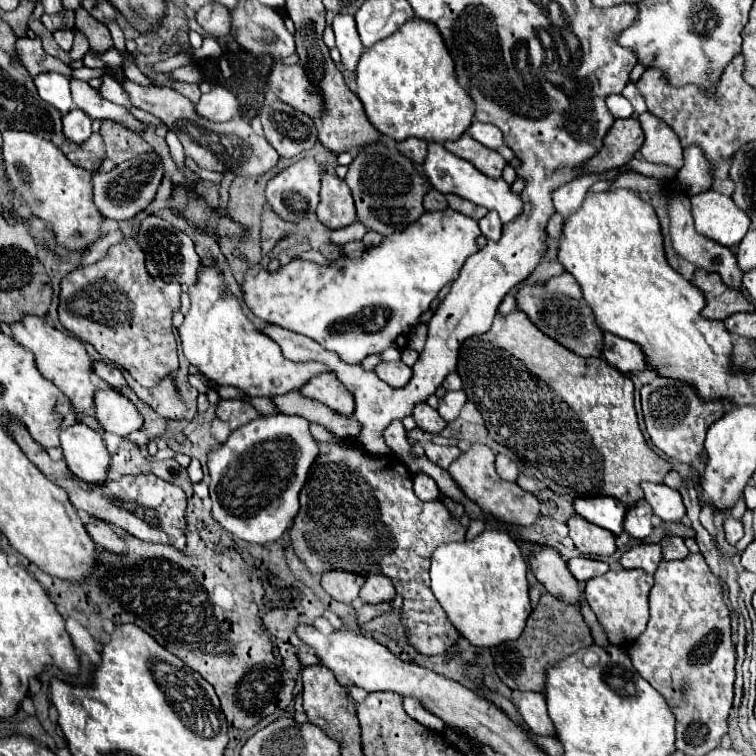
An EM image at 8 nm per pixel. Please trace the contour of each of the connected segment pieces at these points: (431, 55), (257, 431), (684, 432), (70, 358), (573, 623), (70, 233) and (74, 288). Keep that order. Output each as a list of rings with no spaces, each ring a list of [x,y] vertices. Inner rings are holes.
[[[413,17],[391,37],[363,51],[357,75],[357,97],[373,127],[395,139],[417,137],[427,143],[445,143],[461,137],[473,123],[475,105],[459,89],[453,59],[433,23]]]
[[[265,415],[235,429],[219,449],[209,453],[213,517],[223,529],[247,543],[265,545],[277,541],[297,515],[297,495],[317,453],[315,439],[309,433],[309,421],[303,417]]]
[[[657,375],[651,383],[641,387],[641,405],[643,405],[643,417],[645,417],[645,427],[647,433],[657,449],[661,449],[667,457],[673,457],[681,463],[693,463],[697,457],[703,455],[703,441],[705,433],[711,423],[715,423],[719,417],[723,417],[725,411],[725,401],[723,399],[713,399],[713,401],[703,401],[699,399],[697,391],[693,385],[673,379],[673,377],[663,377]]]
[[[27,315],[19,321],[15,321],[15,325],[9,325],[11,333],[13,333],[13,341],[17,345],[21,345],[23,349],[31,351],[37,363],[37,369],[43,377],[47,377],[49,381],[53,381],[73,403],[73,407],[81,413],[93,415],[93,393],[95,393],[95,385],[91,383],[91,359],[83,347],[83,343],[67,333],[57,331],[55,327],[51,327],[49,323],[45,323],[43,317],[35,317],[35,315]]]
[[[543,593],[539,605],[531,611],[527,619],[527,627],[519,639],[501,643],[495,649],[495,669],[501,681],[509,689],[517,691],[543,691],[545,687],[545,667],[553,661],[559,661],[583,647],[593,645],[591,629],[583,621],[579,607],[559,601],[557,597]]]
[[[7,129],[1,145],[11,187],[31,207],[33,215],[47,221],[57,235],[57,243],[67,249],[83,249],[101,237],[101,213],[91,201],[91,173],[75,167],[51,141],[35,133]]]
[[[123,239],[121,243],[109,247],[105,259],[93,265],[79,267],[61,281],[57,313],[61,325],[69,333],[77,335],[81,341],[91,343],[99,351],[99,355],[103,355],[105,361],[127,369],[133,375],[133,379],[139,381],[143,387],[155,387],[167,373],[179,367],[177,343],[171,325],[171,313],[179,307],[179,295],[181,295],[181,285],[165,283],[161,279],[151,277],[145,269],[145,257],[137,241]]]

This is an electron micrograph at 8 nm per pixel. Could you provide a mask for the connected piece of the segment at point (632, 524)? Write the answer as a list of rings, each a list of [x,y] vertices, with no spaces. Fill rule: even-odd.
[[[639,501],[635,507],[631,507],[625,515],[625,531],[635,539],[645,539],[653,533],[653,509],[647,501]]]

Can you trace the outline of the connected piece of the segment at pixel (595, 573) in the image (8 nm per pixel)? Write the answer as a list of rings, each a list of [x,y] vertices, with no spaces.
[[[577,557],[577,559],[569,559],[567,561],[567,567],[571,571],[571,575],[585,583],[593,577],[599,577],[599,575],[605,575],[609,571],[609,565],[603,563],[603,561],[595,561],[595,559],[585,559],[585,557]]]

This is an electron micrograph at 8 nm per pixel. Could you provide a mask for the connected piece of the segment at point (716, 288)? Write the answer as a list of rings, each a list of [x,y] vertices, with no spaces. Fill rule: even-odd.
[[[697,269],[693,285],[699,287],[705,295],[705,307],[701,313],[705,319],[723,321],[733,313],[755,311],[755,305],[751,305],[739,289],[725,285],[717,273],[703,273],[703,269]]]

